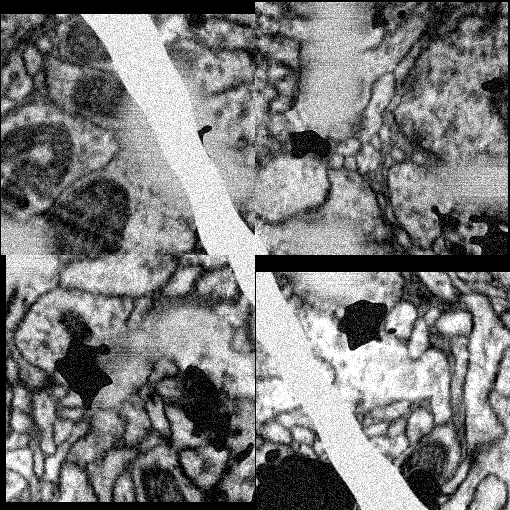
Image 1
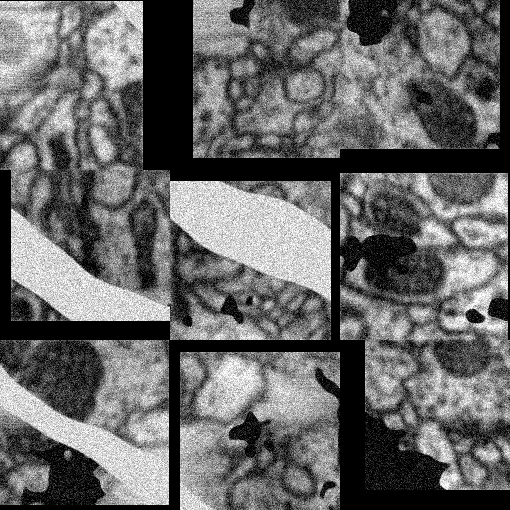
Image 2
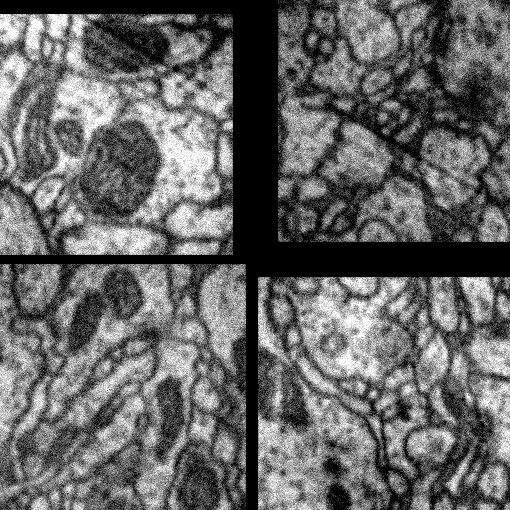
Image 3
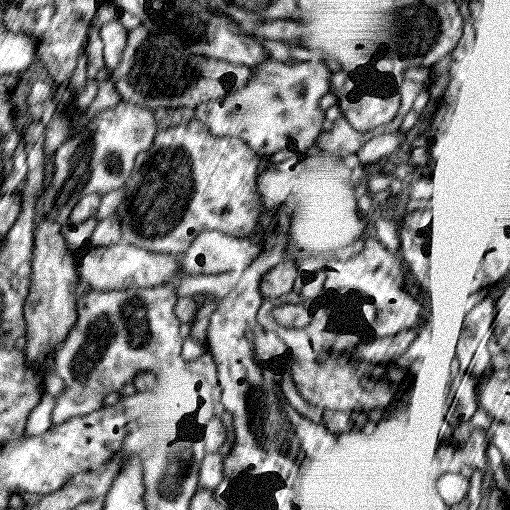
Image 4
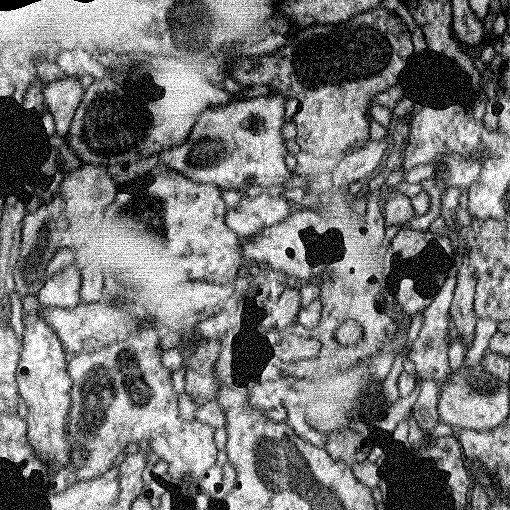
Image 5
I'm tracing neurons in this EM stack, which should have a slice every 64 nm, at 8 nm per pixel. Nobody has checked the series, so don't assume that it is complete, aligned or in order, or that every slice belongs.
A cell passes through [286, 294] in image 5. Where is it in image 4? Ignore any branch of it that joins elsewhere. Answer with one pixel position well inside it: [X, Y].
[281, 278]

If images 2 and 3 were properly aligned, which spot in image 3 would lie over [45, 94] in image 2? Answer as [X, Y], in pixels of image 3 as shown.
[156, 346]

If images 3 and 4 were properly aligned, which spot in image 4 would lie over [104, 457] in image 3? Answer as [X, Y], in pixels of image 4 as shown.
[102, 484]

